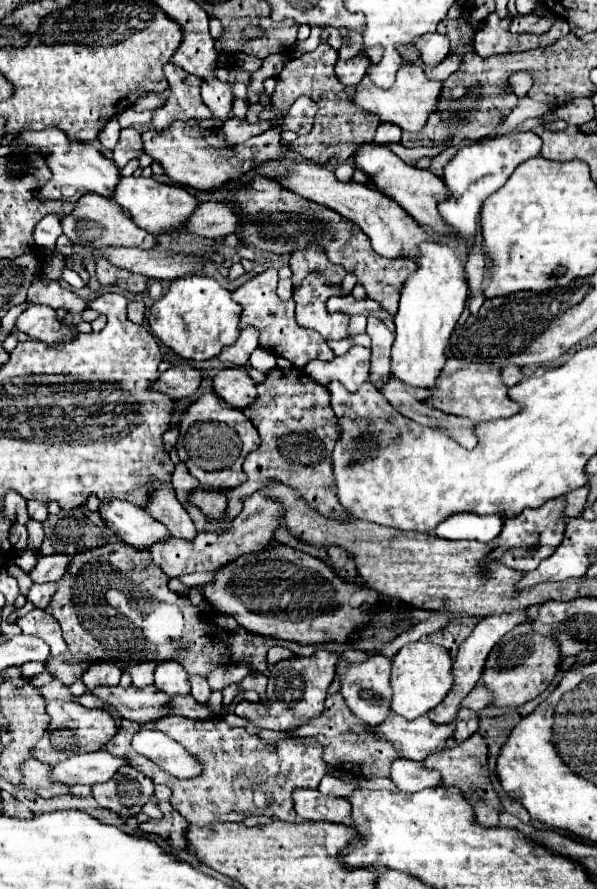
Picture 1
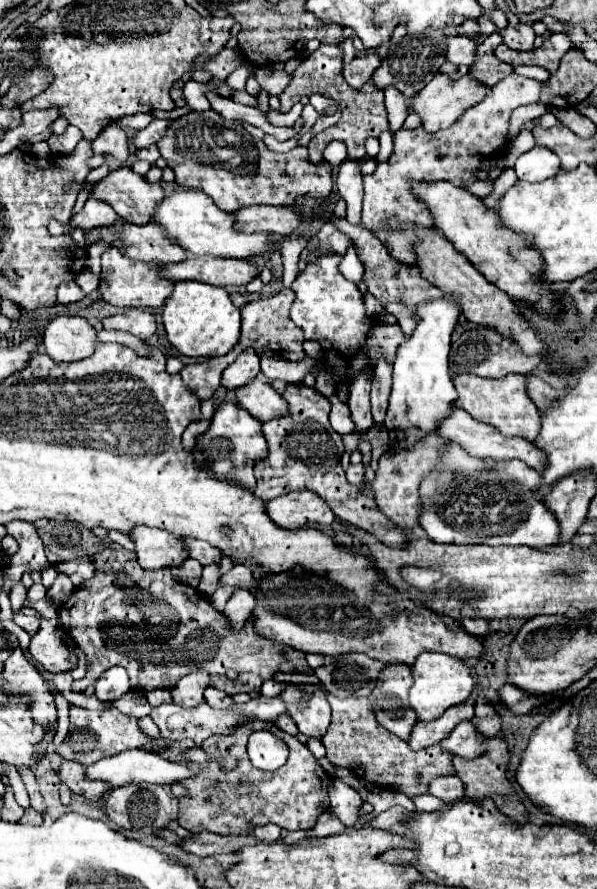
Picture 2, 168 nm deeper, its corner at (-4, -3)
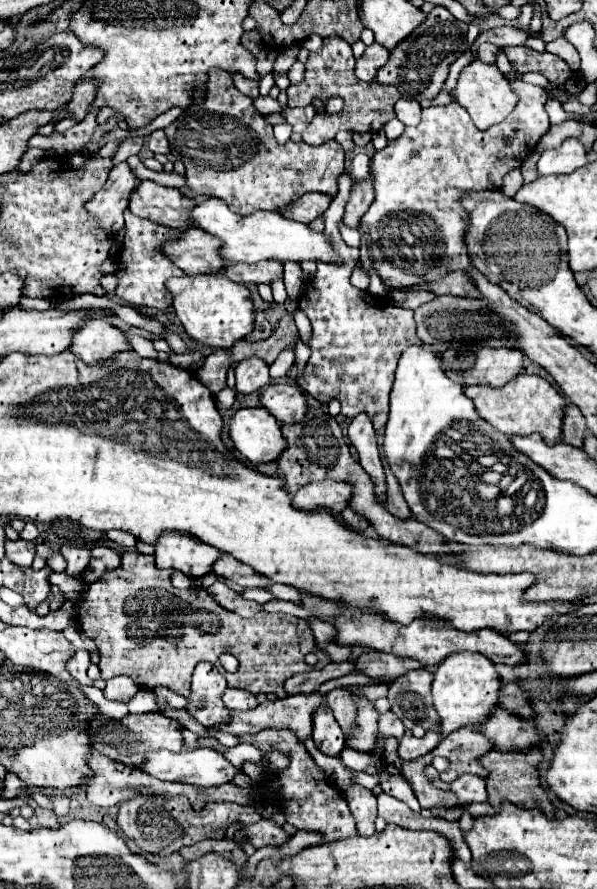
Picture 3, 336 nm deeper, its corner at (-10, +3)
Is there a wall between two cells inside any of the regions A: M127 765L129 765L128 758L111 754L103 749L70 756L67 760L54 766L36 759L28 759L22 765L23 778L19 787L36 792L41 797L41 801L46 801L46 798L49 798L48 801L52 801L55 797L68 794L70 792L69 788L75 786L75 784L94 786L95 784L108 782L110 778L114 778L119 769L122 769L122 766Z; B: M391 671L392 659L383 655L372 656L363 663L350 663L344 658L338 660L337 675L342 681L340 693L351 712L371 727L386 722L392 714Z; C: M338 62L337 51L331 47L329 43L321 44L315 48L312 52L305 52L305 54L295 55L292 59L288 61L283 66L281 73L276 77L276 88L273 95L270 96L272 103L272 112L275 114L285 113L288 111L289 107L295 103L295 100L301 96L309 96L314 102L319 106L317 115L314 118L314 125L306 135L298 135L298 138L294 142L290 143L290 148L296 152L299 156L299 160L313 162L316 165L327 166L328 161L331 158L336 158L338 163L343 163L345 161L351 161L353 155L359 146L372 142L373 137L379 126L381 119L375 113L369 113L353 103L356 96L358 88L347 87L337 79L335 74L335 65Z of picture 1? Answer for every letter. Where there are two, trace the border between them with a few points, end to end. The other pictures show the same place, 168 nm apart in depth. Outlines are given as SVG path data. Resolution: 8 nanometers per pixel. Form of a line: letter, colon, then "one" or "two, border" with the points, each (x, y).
A: two, border (52, 766), (51, 778), (70, 786)
B: one
C: one

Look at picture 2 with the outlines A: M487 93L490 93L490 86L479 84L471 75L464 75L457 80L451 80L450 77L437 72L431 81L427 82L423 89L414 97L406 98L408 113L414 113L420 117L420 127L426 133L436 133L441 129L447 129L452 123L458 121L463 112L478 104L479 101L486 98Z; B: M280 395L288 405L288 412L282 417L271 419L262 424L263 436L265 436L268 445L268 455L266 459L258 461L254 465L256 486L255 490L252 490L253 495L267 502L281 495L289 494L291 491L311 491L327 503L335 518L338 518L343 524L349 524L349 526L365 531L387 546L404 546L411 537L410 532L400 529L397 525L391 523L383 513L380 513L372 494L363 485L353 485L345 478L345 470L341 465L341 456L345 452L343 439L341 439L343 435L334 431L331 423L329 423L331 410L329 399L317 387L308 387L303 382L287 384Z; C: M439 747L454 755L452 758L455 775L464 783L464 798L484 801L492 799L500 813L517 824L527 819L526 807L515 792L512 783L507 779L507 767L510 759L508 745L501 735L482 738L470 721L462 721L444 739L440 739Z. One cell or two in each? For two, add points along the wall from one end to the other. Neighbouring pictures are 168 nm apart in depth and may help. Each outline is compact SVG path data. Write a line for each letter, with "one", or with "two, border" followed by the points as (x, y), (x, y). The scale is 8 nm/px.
A: one
B: one
C: two, border (482, 738), (479, 741), (483, 750), (477, 756), (466, 759), (462, 756), (454, 756)

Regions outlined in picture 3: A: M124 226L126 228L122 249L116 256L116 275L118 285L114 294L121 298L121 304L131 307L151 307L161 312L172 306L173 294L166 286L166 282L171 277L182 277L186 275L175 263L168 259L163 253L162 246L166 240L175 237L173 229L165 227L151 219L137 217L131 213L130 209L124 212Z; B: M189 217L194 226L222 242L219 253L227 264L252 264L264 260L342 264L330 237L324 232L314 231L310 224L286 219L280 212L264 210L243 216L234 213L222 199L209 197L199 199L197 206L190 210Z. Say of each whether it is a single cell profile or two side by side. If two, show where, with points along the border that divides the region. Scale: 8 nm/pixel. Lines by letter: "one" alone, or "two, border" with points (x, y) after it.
A: one
B: one

